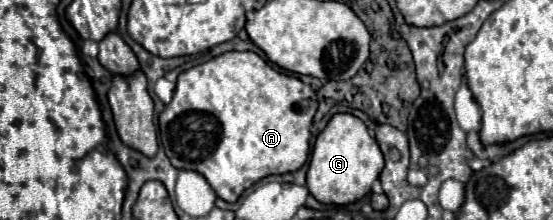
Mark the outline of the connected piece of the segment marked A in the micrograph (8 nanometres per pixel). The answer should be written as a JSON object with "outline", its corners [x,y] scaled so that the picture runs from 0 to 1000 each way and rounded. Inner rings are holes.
{"outline":[[[410,232],[320,350],[316,432],[288,523],[288,623],[316,768],[349,768],[363,786],[392,895],[403,914],[429,914],[436,877],[468,814],[537,777],[555,732],[559,586],[570,505],[573,432],[544,359],[501,323],[458,232]]]}

